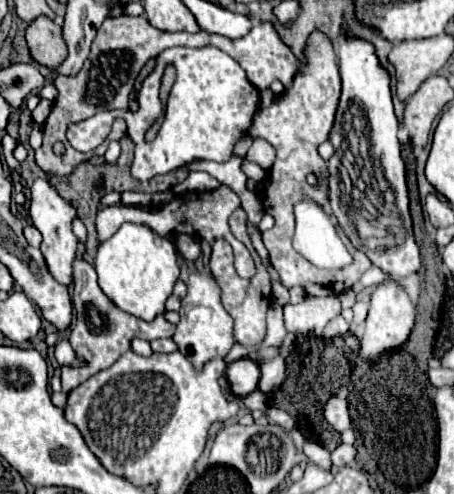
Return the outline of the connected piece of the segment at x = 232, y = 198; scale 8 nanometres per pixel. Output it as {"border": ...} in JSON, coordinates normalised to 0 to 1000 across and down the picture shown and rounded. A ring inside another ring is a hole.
{"border":[[[485,377],[480,385],[467,385],[467,389],[410,393],[401,401],[383,401],[379,409],[357,413],[357,417],[273,417],[273,413],[256,413],[256,417],[225,421],[216,429],[216,437],[211,437],[216,486],[220,490],[238,486],[273,449],[300,449],[300,453],[335,457],[335,466],[344,466],[344,474],[366,478],[366,482],[379,482],[383,474],[423,474],[423,478],[436,478],[436,482],[454,482],[458,490],[471,490],[485,478],[485,482],[502,482],[502,490],[515,502],[524,559],[555,563],[564,555],[559,526],[555,526],[546,502],[529,486],[515,482],[515,474],[507,470],[507,457],[502,457],[502,441],[524,417],[529,417],[524,393],[511,389],[502,377]]]}

